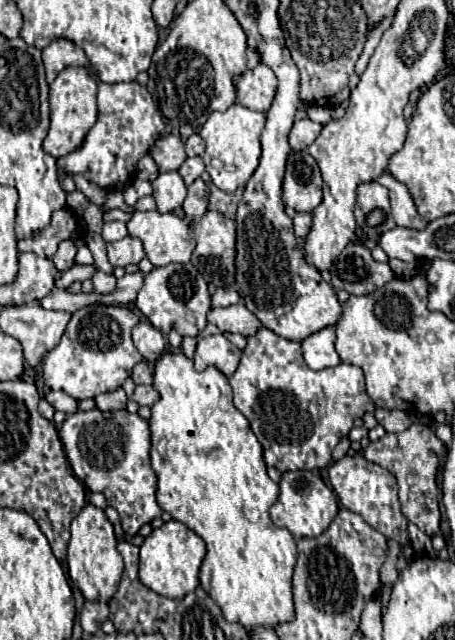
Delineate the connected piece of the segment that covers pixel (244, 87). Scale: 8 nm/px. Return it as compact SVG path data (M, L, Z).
M258 63L254 71L246 71L244 75L236 77L234 83L238 91L238 101L244 107L254 111L264 111L264 113L270 109L278 85L278 79L270 67Z

